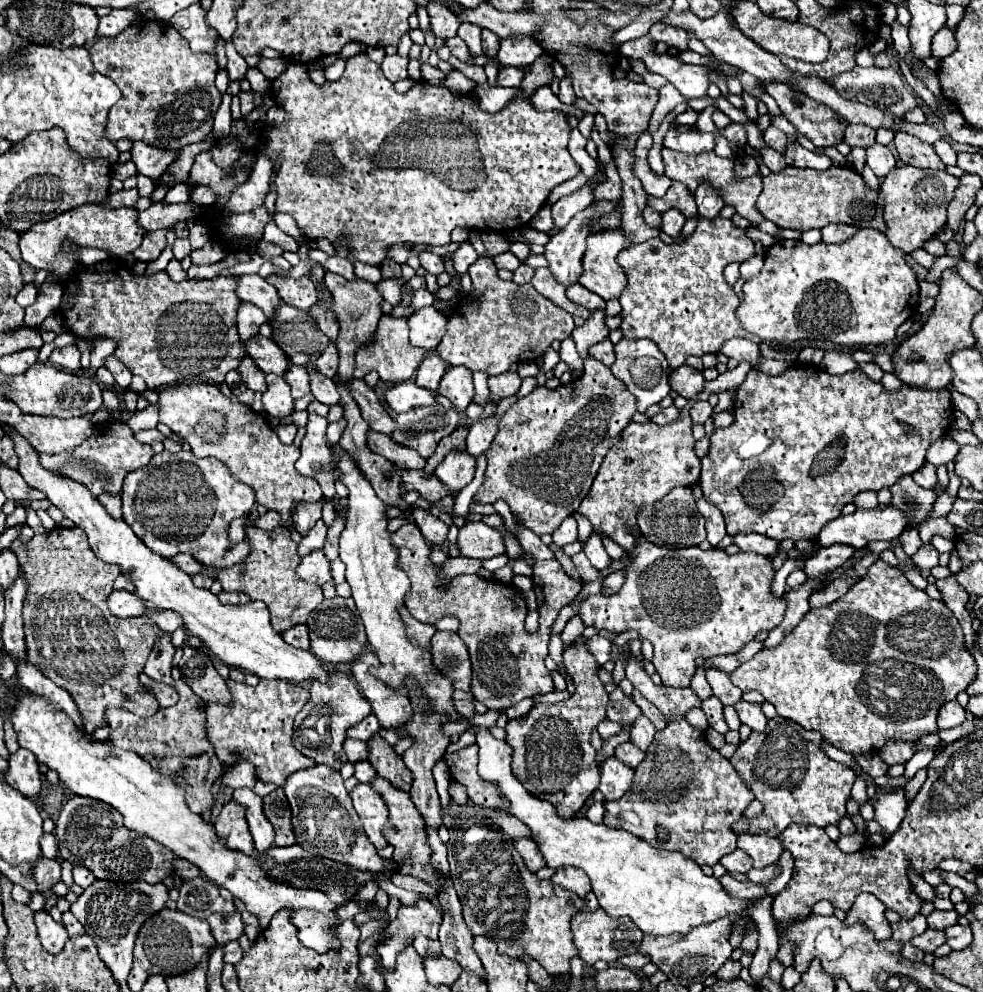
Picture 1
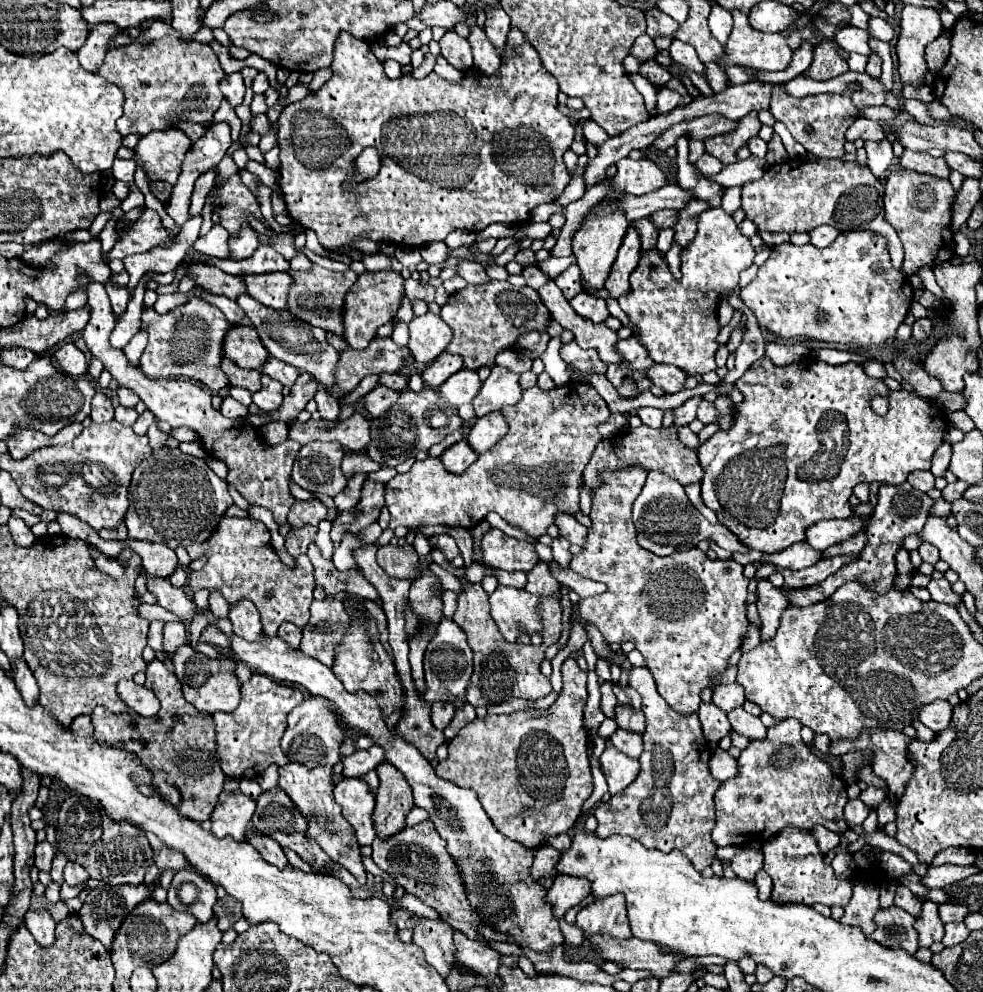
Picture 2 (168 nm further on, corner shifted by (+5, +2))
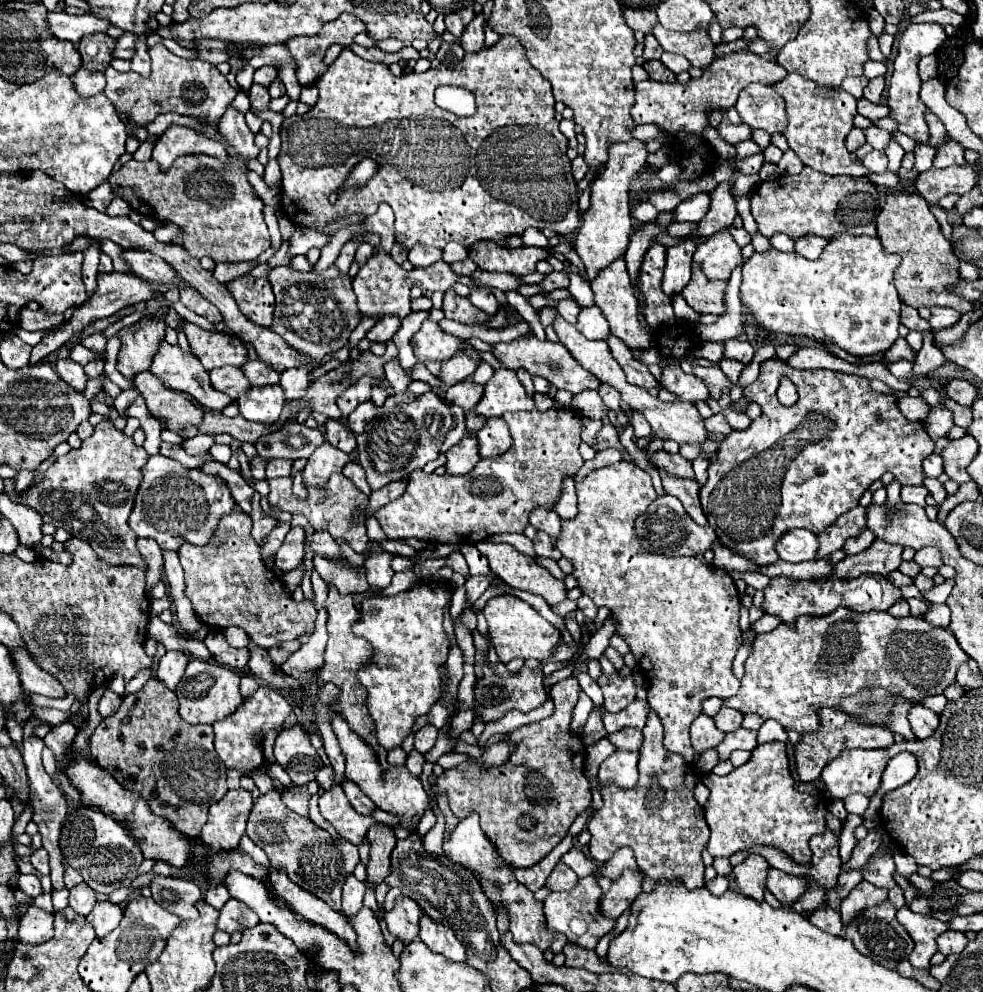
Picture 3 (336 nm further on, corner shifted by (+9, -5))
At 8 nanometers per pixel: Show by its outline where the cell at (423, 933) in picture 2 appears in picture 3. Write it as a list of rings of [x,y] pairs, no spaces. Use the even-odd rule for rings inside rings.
[[[399,895],[395,899],[393,909],[385,911],[383,919],[395,937],[401,937],[405,943],[409,943],[411,939],[415,939],[419,935],[419,917],[421,915],[423,915],[423,911],[413,899]]]

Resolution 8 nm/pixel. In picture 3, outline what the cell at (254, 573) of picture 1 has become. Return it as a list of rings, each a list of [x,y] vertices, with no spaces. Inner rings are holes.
[[[231,511],[231,515],[225,515],[219,521],[219,527],[215,531],[215,545],[183,545],[179,547],[179,561],[185,569],[185,595],[193,603],[195,615],[205,623],[207,627],[213,629],[227,629],[227,627],[241,627],[247,631],[247,635],[253,639],[255,645],[259,647],[275,647],[277,643],[283,641],[293,641],[303,633],[313,633],[315,627],[315,617],[317,609],[313,607],[311,601],[295,603],[291,597],[283,593],[281,581],[275,581],[275,573],[261,561],[259,545],[251,537],[251,517],[243,511]]]

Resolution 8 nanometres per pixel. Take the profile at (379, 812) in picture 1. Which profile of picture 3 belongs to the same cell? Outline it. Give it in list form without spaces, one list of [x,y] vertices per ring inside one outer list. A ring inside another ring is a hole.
[[[333,785],[329,791],[325,791],[319,797],[319,811],[337,829],[337,833],[343,839],[351,841],[353,845],[359,845],[367,829],[377,823],[373,817],[359,815],[351,807],[351,803],[347,803],[347,797],[343,795],[343,789],[339,785]]]

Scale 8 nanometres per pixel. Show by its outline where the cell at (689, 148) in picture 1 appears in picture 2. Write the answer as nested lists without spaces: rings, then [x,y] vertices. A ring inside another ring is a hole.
[[[821,40],[813,50],[813,62],[801,76],[815,80],[829,80],[849,70],[849,64],[839,56],[839,44],[835,40]]]

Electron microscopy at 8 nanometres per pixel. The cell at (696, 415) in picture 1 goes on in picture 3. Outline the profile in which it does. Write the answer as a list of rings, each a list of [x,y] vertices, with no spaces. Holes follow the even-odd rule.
[[[713,415],[711,419],[705,419],[705,427],[707,427],[707,431],[709,433],[723,433],[723,435],[729,435],[733,429],[731,429],[731,425],[727,423],[727,419],[725,419],[725,415]]]

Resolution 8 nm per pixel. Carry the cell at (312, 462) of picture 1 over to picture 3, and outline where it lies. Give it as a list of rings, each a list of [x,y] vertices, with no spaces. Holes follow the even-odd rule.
[[[323,443],[313,451],[313,455],[307,461],[307,467],[303,469],[303,483],[313,487],[323,487],[331,473],[341,473],[343,467],[351,461],[351,457],[339,449],[335,449],[331,443]]]

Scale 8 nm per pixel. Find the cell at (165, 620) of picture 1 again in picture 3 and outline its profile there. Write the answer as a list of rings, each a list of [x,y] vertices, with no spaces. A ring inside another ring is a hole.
[[[167,651],[157,667],[157,679],[169,687],[171,691],[175,691],[177,683],[183,679],[183,671],[189,663],[189,657],[183,651]]]

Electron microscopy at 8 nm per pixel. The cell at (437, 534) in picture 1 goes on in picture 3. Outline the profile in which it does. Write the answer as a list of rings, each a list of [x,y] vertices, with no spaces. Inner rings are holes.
[[[453,551],[449,557],[447,557],[447,565],[449,567],[453,567],[453,571],[457,571],[457,573],[461,573],[461,575],[469,575],[469,567],[467,567],[467,561],[465,561],[465,557],[459,553],[459,551]]]

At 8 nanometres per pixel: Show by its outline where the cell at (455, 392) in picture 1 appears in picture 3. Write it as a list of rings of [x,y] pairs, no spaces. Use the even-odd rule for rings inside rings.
[[[467,379],[467,381],[461,381],[457,385],[447,387],[445,403],[447,405],[457,405],[461,409],[473,409],[479,403],[481,395],[483,395],[483,385]]]

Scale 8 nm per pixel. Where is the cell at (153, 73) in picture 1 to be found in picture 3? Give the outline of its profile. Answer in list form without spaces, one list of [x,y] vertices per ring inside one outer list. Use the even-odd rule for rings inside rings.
[[[157,43],[151,47],[151,77],[145,79],[139,73],[119,73],[113,67],[105,71],[107,87],[105,95],[115,105],[117,111],[131,113],[133,125],[145,127],[149,121],[153,121],[159,113],[175,111],[179,115],[189,117],[205,117],[205,119],[219,119],[231,101],[235,99],[237,91],[227,83],[227,77],[217,71],[211,63],[199,61],[199,59],[181,59],[173,55],[163,43]]]

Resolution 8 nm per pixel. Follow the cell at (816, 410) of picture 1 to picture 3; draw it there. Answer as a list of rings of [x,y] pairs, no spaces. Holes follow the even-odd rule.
[[[771,359],[771,361],[765,361],[765,363],[763,363],[759,379],[757,379],[753,385],[745,387],[745,397],[747,397],[749,401],[759,403],[761,409],[763,409],[763,413],[761,413],[761,417],[757,417],[755,421],[751,421],[751,425],[749,425],[745,431],[733,431],[731,435],[727,435],[727,439],[721,441],[721,447],[719,447],[719,451],[717,451],[719,455],[717,455],[717,459],[711,461],[711,465],[709,465],[709,479],[707,479],[707,483],[701,487],[699,495],[701,495],[701,505],[703,505],[703,511],[705,511],[705,517],[707,517],[709,525],[715,527],[715,533],[717,533],[719,543],[721,543],[723,547],[731,549],[733,553],[737,553],[737,555],[741,555],[741,557],[753,561],[755,565],[769,565],[769,563],[775,563],[775,561],[779,559],[779,555],[777,555],[777,551],[775,551],[775,543],[779,541],[779,537],[781,537],[783,533],[787,533],[787,531],[791,531],[791,529],[807,529],[807,531],[813,531],[813,533],[825,531],[829,525],[835,523],[837,517],[841,517],[841,515],[847,513],[849,509],[857,507],[857,505],[859,505],[859,499],[863,497],[863,493],[865,493],[865,491],[871,487],[871,483],[877,481],[885,471],[891,471],[891,473],[895,475],[895,479],[897,479],[901,485],[921,485],[923,479],[925,479],[925,473],[923,473],[921,463],[923,463],[923,459],[925,459],[927,455],[933,453],[933,445],[935,445],[933,439],[927,435],[925,425],[907,421],[907,419],[901,415],[895,397],[873,391],[871,385],[869,385],[869,379],[865,379],[865,377],[859,377],[859,375],[843,375],[843,373],[835,373],[835,371],[829,371],[829,369],[793,369],[793,367],[789,367],[787,363],[783,363],[783,361],[779,361],[779,359]],[[781,375],[787,375],[787,377],[795,383],[795,387],[797,387],[797,391],[799,391],[799,401],[797,401],[793,407],[785,407],[785,405],[781,405],[781,403],[777,401],[775,391],[777,391],[777,387],[779,387]]]

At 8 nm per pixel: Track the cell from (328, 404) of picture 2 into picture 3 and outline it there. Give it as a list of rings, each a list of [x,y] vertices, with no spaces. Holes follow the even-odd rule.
[[[329,419],[325,425],[325,439],[341,449],[343,453],[353,453],[355,451],[355,433],[351,433],[341,421],[333,421]]]

